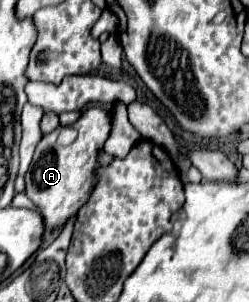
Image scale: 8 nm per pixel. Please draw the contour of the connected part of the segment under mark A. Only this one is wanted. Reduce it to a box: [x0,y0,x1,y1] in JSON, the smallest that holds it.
[25,107,111,231]

